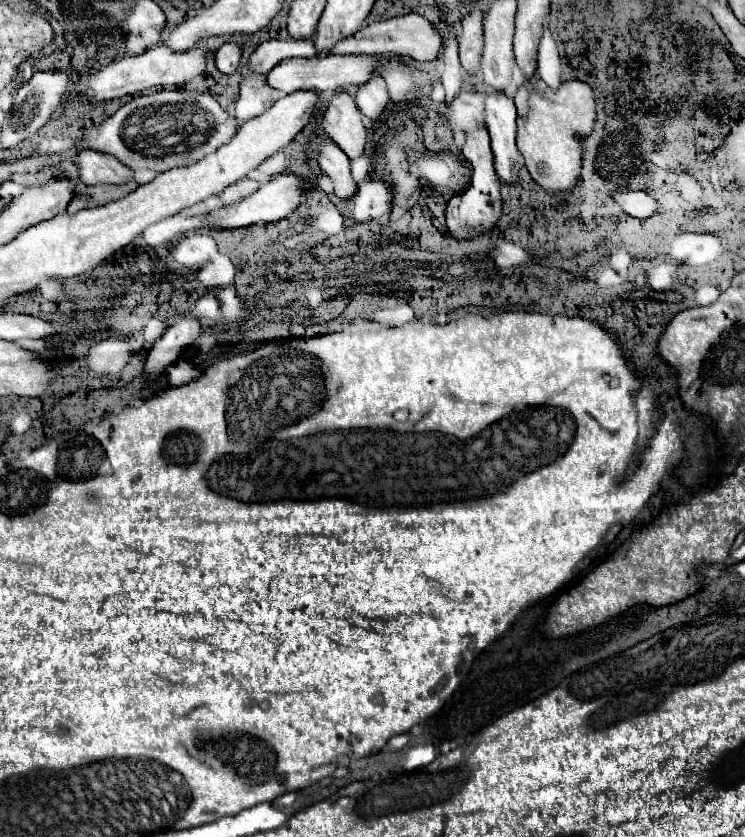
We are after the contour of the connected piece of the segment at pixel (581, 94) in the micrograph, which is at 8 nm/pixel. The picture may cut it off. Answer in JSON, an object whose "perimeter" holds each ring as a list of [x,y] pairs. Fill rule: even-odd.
{"perimeter":[[[537,73],[525,81],[525,113],[517,117],[517,147],[525,159],[531,177],[547,191],[571,189],[581,171],[581,141],[591,133],[595,123],[595,97],[587,83],[583,81],[563,81],[557,91],[553,91]]]}

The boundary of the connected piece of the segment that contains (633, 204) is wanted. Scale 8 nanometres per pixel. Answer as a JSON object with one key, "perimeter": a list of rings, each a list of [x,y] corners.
{"perimeter":[[[617,191],[613,199],[633,217],[647,217],[653,211],[653,201],[641,191]]]}

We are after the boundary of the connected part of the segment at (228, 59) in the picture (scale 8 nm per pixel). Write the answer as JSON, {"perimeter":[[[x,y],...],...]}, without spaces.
{"perimeter":[[[225,43],[215,53],[215,61],[217,61],[217,69],[221,73],[231,75],[231,63],[239,63],[241,61],[241,49],[235,43]]]}

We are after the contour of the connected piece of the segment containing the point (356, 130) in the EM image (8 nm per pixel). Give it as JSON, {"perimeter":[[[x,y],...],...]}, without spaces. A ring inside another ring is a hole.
{"perimeter":[[[345,89],[335,91],[335,97],[331,97],[329,107],[323,113],[321,127],[349,159],[363,155],[367,129],[361,121],[361,113],[353,97]]]}

